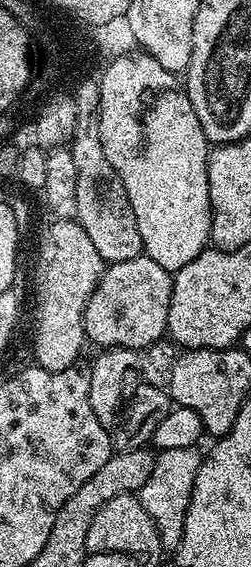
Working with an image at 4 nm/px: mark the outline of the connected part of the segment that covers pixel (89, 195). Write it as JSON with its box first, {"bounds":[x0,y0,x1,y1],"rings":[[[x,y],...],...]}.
{"bounds":[69,83,144,263],"rings":[[[81,83],[75,85],[73,91],[77,127],[73,127],[69,148],[77,167],[77,211],[74,220],[85,227],[85,235],[89,235],[93,247],[97,247],[97,255],[101,255],[105,263],[137,259],[144,256],[141,231],[137,231],[137,219],[133,215],[133,207],[129,207],[129,195],[125,195],[125,183],[121,183],[121,175],[113,171],[113,163],[109,163],[105,147],[101,147],[99,84]]]}

